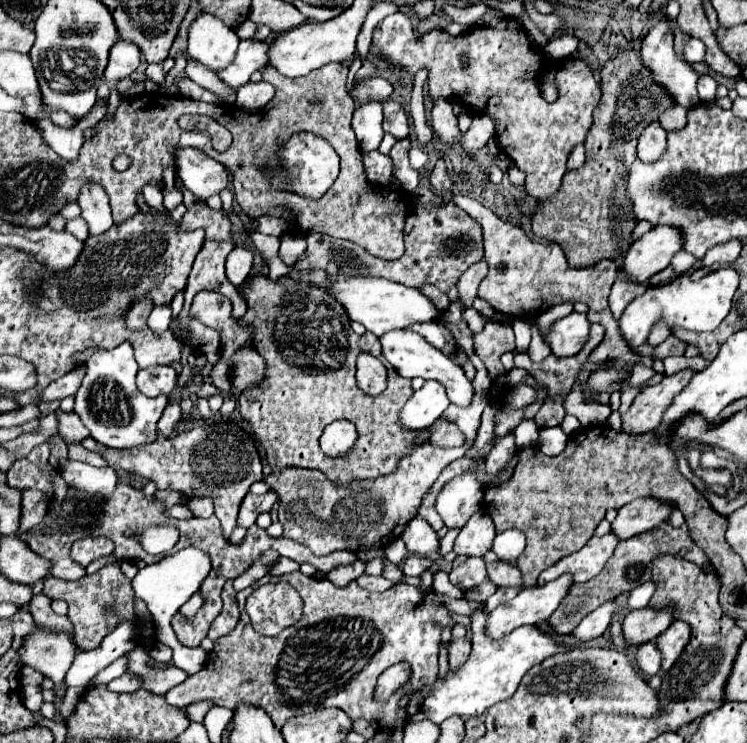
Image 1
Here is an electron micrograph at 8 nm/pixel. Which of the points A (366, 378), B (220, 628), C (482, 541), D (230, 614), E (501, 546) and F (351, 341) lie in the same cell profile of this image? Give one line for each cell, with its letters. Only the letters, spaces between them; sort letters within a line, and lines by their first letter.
A
B D
C
E
F

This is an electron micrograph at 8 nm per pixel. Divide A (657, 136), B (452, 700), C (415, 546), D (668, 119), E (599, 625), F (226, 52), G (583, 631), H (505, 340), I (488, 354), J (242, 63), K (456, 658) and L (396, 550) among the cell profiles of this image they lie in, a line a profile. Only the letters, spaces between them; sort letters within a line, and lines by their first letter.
A
B
C
D
E G
F
H I
J
K
L

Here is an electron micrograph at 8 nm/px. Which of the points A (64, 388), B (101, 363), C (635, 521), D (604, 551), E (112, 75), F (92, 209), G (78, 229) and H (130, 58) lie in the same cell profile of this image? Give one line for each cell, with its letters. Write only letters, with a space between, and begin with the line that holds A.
A
B
C
D
E H
F
G

